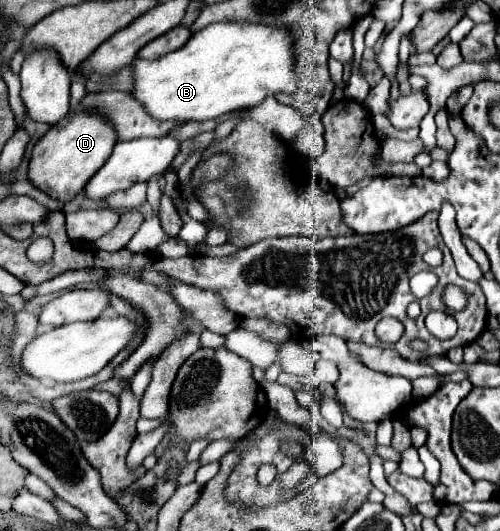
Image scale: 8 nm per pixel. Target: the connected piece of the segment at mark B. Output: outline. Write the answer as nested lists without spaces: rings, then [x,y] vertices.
[[[211,23],[199,33],[193,33],[189,43],[185,43],[179,51],[171,51],[169,55],[147,61],[135,59],[129,67],[133,71],[133,89],[131,95],[141,107],[157,121],[209,121],[217,119],[225,113],[247,111],[261,103],[267,95],[275,95],[279,91],[291,93],[295,91],[297,61],[291,51],[293,37],[285,27],[265,27],[257,23]]]

